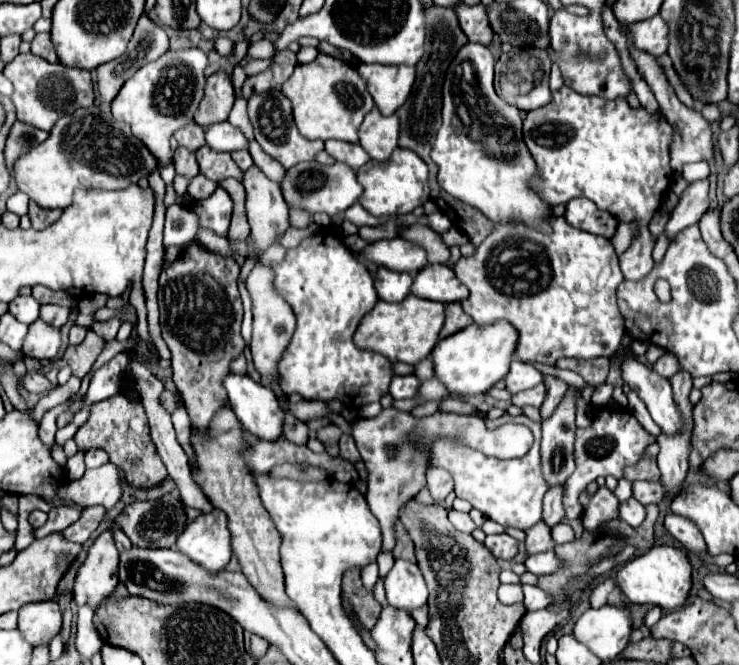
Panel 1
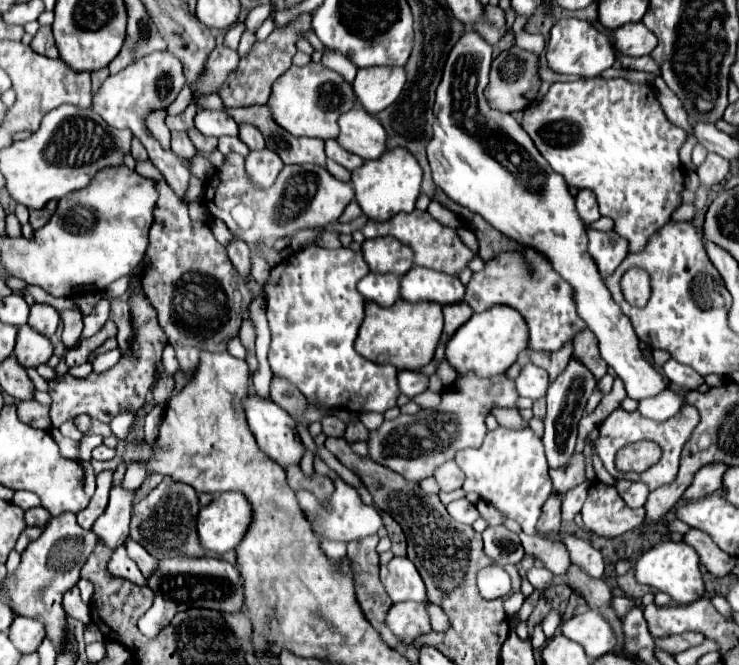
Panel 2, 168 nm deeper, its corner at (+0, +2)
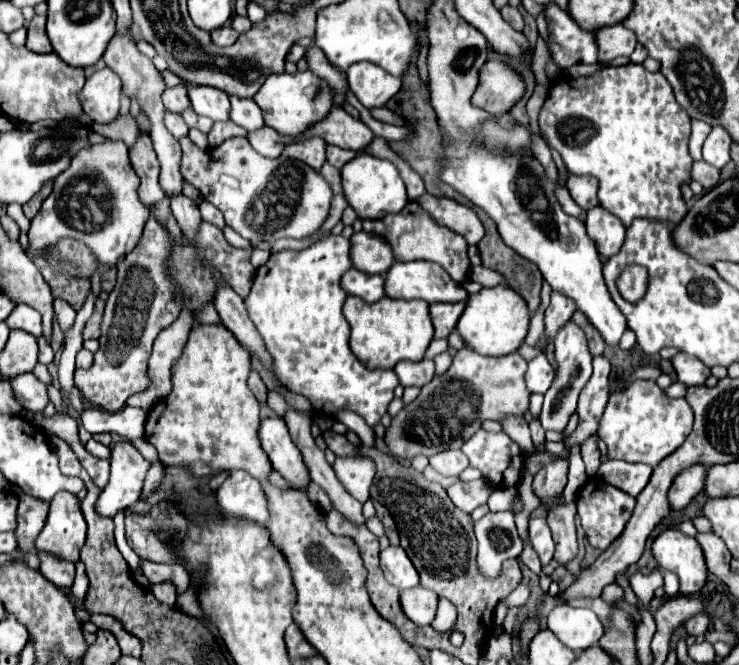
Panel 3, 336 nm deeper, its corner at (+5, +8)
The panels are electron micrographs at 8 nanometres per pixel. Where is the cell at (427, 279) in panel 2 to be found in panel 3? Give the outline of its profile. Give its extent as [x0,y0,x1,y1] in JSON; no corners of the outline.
[385,262,469,304]

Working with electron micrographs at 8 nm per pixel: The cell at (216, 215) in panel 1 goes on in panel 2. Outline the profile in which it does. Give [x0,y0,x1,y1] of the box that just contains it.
[206,152,354,246]

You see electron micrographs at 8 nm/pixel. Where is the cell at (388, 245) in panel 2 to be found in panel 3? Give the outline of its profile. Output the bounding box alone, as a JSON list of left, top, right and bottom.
[351,232,395,274]

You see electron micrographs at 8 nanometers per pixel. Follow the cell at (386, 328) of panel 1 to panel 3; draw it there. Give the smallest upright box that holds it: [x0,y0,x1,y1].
[343,296,433,368]

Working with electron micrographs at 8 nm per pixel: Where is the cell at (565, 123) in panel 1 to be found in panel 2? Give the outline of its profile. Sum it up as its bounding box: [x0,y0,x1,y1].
[522,78,688,252]

